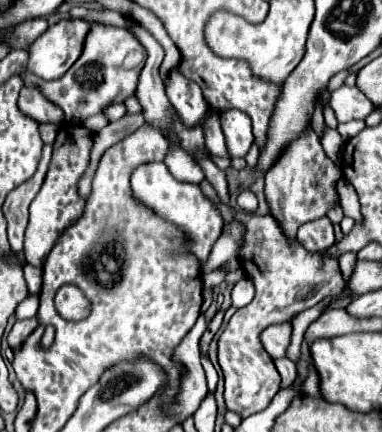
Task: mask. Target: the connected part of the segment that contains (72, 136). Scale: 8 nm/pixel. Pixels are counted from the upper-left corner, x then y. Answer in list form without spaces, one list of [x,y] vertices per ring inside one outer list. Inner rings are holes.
[[[62,125],[54,143],[50,169],[46,173],[42,189],[30,203],[30,221],[24,237],[24,253],[26,261],[34,267],[44,265],[44,259],[54,247],[58,235],[68,227],[68,223],[74,223],[84,211],[84,199],[78,195],[76,183],[88,165],[90,147],[92,147],[92,133],[88,129],[84,129],[82,125]]]

